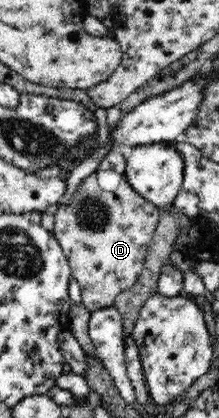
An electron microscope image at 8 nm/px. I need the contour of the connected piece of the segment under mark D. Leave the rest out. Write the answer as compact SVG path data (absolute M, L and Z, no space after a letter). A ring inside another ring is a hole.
M110 150L96 170L75 190L67 205L59 205L54 214L54 235L67 257L72 276L82 292L82 303L91 312L114 306L115 298L131 288L141 276L147 248L161 213L161 208L135 192L125 176L126 159L118 151Z

